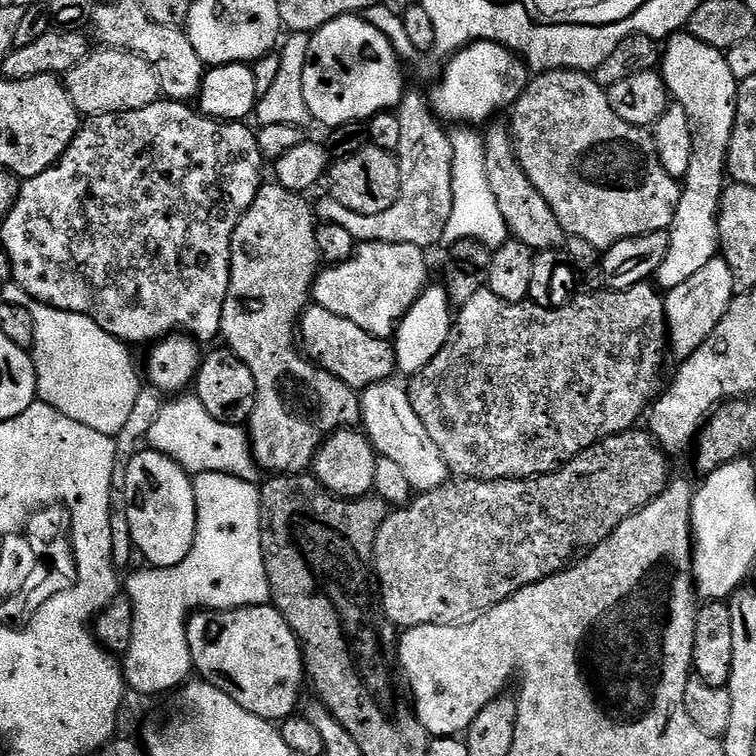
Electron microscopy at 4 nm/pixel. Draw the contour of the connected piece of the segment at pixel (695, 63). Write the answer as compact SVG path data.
M681 30L668 37L662 48L662 75L664 85L668 87L668 95L675 103L686 110L686 118L690 118L690 130L694 150L690 153L690 170L686 172L680 189L680 201L672 219L668 233L668 253L662 266L656 271L655 283L661 289L670 290L674 286L682 286L706 262L710 262L720 251L720 235L718 234L718 218L720 217L720 199L726 187L728 171L728 151L730 138L736 121L736 94L738 82L734 74L730 74L730 66L726 62L724 52L714 46L706 46L706 42L698 42L686 30Z

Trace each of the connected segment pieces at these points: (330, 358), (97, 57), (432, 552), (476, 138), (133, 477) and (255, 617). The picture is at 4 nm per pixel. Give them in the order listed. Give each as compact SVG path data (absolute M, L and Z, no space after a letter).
M319 306L304 309L298 325L298 340L302 351L313 364L325 368L334 378L346 382L354 390L363 390L383 380L392 380L396 371L396 349L391 339L383 340L350 322L338 318L330 310Z
M103 46L89 51L85 60L78 62L74 70L63 73L62 79L74 106L81 117L105 116L115 112L137 112L161 99L160 83L155 70L133 52L121 48L105 48Z
M629 430L617 432L614 436L607 436L605 440L600 440L594 446L587 448L585 452L577 454L563 468L548 472L545 476L533 476L531 480L465 480L460 478L455 482L444 483L441 488L419 493L407 504L389 511L388 517L381 522L376 535L376 545L372 551L374 580L378 585L378 599L382 605L382 611L386 614L388 621L400 630L431 624L463 624L479 616L481 612L487 612L495 604L509 600L518 590L531 584L537 584L539 580L544 580L547 576L556 576L577 558L591 552L610 534L614 534L614 530L618 530L618 526L626 522L626 518L642 510L654 498L658 498L667 490L670 483L667 459L669 460L669 457L664 449L652 439L647 431Z
M468 126L457 127L452 137L452 209L450 222L446 222L443 243L451 246L463 240L477 240L490 249L498 249L510 237L506 218L498 211L498 198L490 190L486 178L486 150L484 137Z
M145 450L132 459L126 470L124 513L130 522L135 551L139 555L141 552L151 567L178 566L178 562L190 554L196 533L196 499L192 476L170 458Z
M271 603L193 612L188 617L188 645L195 675L230 694L242 710L273 722L297 711L300 687L306 684L306 656L294 630Z

